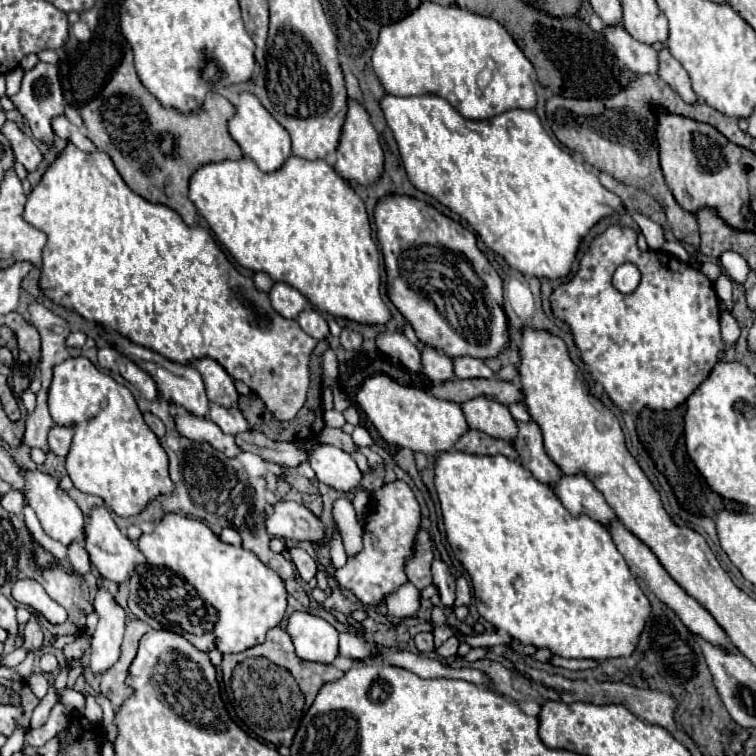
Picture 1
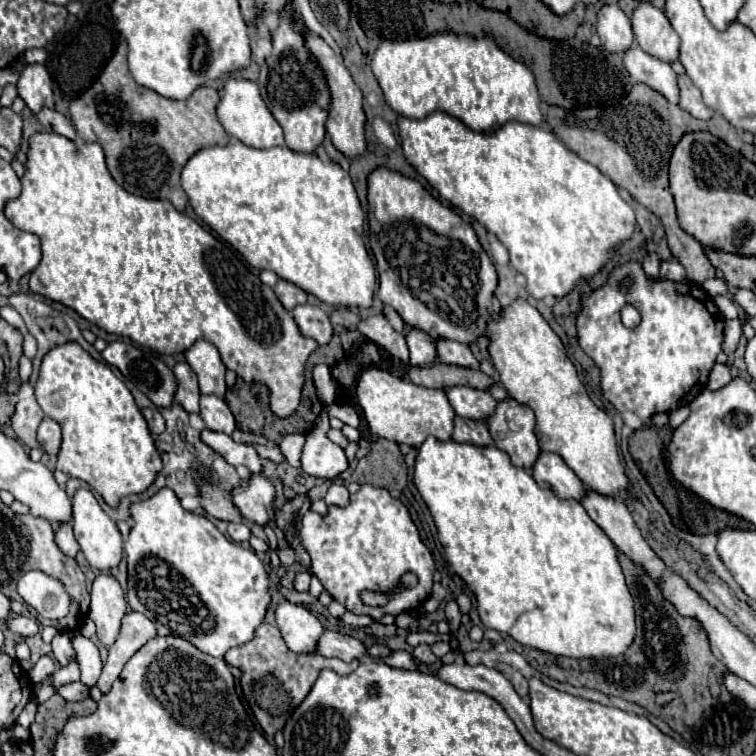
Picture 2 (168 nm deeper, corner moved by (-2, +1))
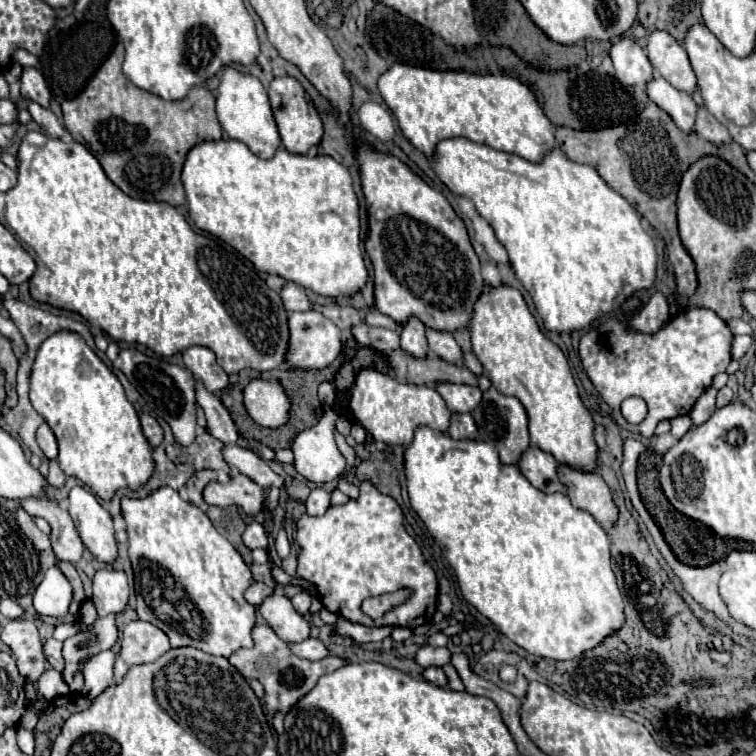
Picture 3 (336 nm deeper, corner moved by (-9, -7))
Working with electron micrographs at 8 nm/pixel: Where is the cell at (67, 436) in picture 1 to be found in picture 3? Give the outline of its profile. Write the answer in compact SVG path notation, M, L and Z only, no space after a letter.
M42 423L42 425L38 427L36 437L38 437L38 445L40 445L40 449L44 451L44 455L46 455L48 459L56 459L56 457L58 457L58 441L56 441L52 429L48 427L48 423Z

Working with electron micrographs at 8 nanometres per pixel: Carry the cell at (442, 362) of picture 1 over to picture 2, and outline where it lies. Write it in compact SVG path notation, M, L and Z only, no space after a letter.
M409 329L405 333L407 339L407 347L409 347L409 359L411 365L419 367L419 365L433 365L437 361L437 349L435 349L435 341L423 333L421 329Z

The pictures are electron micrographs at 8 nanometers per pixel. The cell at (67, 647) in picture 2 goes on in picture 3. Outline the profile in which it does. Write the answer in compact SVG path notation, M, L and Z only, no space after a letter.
M48 639L44 643L44 655L46 659L50 661L50 665L56 669L56 671L64 671L64 657L62 657L62 641L56 641L56 639Z

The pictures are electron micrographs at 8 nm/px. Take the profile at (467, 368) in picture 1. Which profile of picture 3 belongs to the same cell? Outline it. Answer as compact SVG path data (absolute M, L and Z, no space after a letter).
M428 329L426 337L428 337L430 351L434 355L438 355L440 359L444 359L444 361L448 361L452 365L458 365L458 367L464 365L464 353L462 353L460 345L456 343L456 339L450 333Z

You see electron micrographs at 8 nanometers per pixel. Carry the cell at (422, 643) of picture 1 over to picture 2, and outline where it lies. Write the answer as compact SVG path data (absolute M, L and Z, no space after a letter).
M417 645L417 647L413 649L413 657L415 657L417 661L421 661L423 665L433 665L433 663L437 661L437 657L431 653L429 645Z

